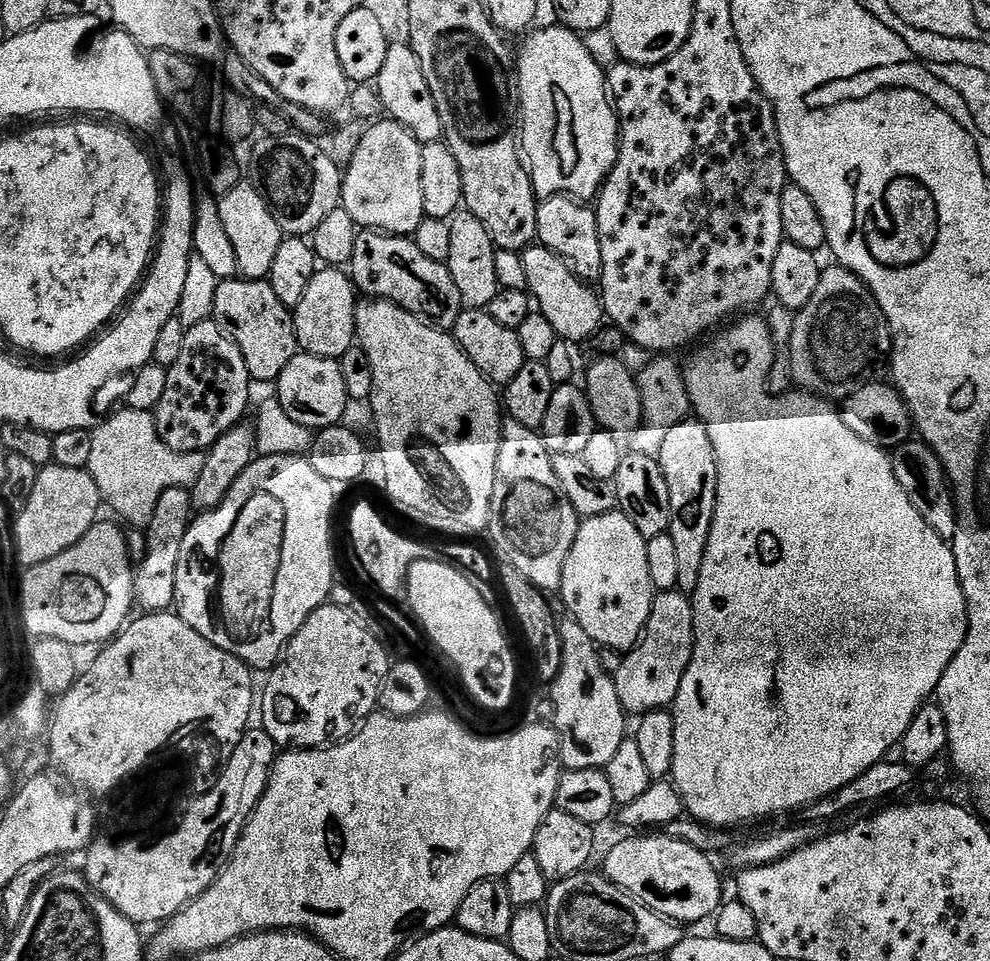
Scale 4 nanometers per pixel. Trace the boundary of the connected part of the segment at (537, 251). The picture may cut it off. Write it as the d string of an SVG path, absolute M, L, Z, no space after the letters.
M534 244L522 254L526 269L527 289L537 309L554 328L557 337L570 344L588 339L604 322L603 303L587 283L580 281L560 256L544 245Z

